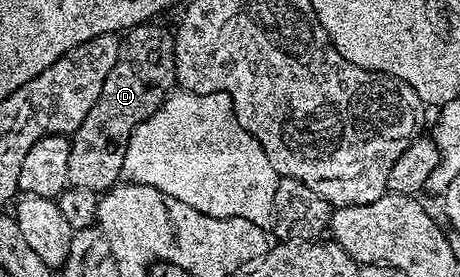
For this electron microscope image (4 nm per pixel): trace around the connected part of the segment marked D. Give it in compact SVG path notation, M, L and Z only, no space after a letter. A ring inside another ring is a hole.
M156 21L145 22L121 38L119 60L115 60L115 68L107 72L99 100L95 100L83 124L71 135L71 157L67 160L69 186L87 188L87 192L100 196L118 185L122 181L123 156L127 156L127 144L135 128L151 117L177 86L174 31L157 25Z

